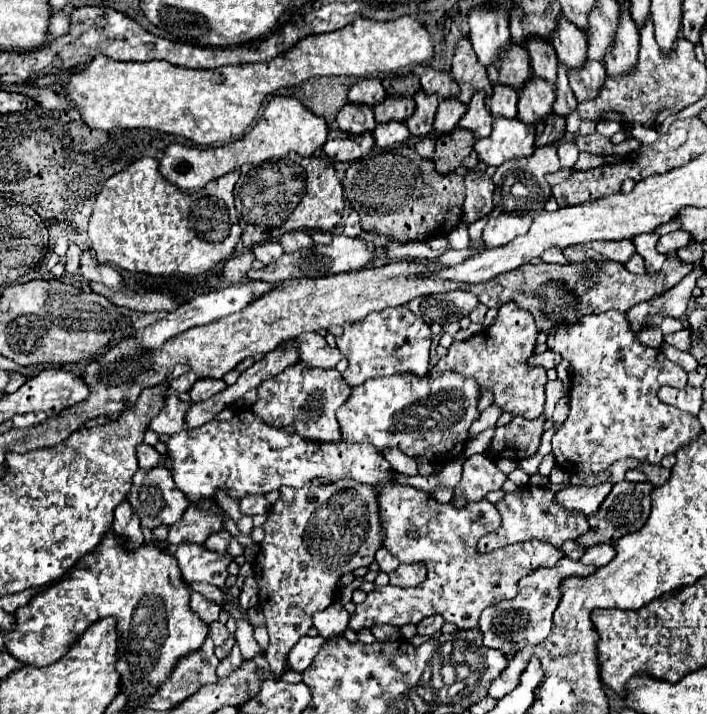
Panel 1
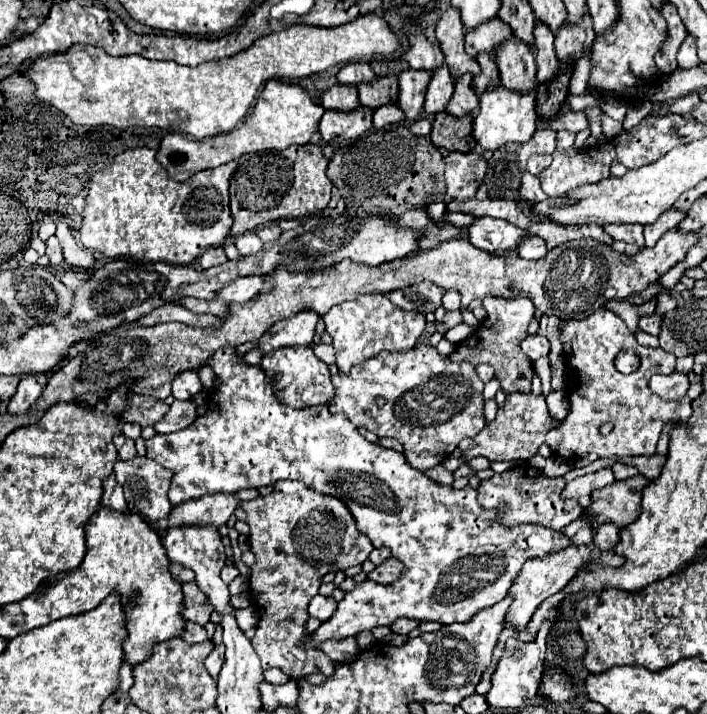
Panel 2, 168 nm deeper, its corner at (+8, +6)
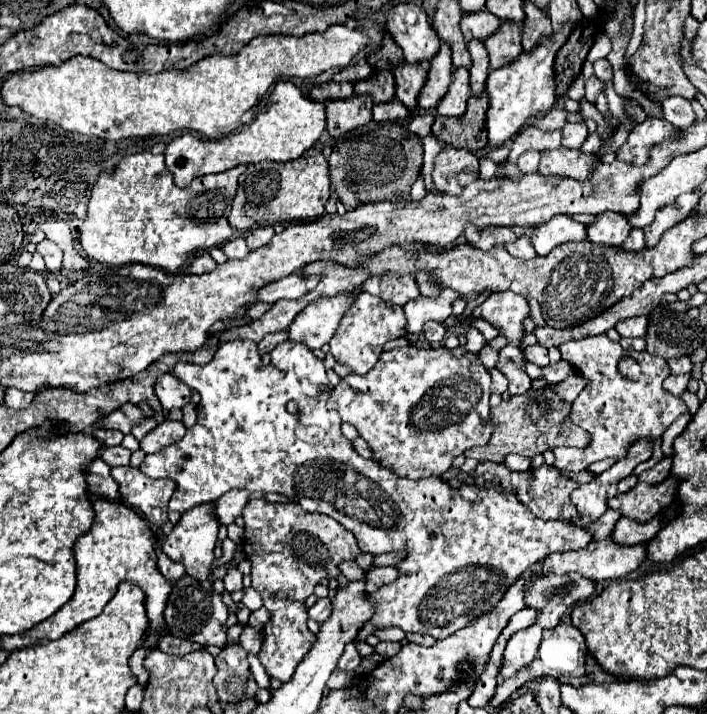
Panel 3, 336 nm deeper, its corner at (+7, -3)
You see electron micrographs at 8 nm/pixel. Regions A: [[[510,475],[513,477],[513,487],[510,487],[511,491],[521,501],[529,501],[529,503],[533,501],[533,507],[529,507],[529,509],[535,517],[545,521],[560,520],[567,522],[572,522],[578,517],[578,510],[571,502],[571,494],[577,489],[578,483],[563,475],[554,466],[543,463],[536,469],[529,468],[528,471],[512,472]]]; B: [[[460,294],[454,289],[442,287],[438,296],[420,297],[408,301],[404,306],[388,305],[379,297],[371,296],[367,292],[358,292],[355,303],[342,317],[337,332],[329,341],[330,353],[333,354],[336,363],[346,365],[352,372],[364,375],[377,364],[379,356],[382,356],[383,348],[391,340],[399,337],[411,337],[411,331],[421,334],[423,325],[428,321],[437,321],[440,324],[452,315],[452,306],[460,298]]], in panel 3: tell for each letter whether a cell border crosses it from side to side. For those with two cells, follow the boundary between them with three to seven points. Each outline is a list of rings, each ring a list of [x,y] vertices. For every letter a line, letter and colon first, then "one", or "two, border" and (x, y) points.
A: one
B: two, border (403, 306), (406, 321), (406, 335)

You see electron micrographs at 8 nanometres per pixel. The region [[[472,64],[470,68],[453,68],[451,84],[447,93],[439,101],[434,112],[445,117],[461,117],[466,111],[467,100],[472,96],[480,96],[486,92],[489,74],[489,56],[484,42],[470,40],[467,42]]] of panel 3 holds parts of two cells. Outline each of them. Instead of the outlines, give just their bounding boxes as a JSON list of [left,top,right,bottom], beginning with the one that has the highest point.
[[467,40,489,96],[434,68,472,117]]

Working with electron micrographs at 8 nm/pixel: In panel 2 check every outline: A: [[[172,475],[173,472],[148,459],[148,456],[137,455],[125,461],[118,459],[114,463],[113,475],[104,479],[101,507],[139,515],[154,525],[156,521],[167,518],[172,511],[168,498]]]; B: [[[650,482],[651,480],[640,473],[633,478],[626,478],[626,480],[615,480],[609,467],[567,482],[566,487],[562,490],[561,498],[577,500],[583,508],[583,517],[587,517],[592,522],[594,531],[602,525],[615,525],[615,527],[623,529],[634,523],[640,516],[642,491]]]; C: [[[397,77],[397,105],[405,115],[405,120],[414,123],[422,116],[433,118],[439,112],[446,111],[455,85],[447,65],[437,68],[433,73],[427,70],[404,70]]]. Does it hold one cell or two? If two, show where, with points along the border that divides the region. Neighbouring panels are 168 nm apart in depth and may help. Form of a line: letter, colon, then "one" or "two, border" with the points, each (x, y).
A: two, border (113, 475), (115, 481), (122, 488), (129, 512)
B: two, border (615, 481), (598, 488), (590, 496), (589, 505), (583, 509)
C: two, border (433, 73), (425, 92), (422, 107), (424, 115)

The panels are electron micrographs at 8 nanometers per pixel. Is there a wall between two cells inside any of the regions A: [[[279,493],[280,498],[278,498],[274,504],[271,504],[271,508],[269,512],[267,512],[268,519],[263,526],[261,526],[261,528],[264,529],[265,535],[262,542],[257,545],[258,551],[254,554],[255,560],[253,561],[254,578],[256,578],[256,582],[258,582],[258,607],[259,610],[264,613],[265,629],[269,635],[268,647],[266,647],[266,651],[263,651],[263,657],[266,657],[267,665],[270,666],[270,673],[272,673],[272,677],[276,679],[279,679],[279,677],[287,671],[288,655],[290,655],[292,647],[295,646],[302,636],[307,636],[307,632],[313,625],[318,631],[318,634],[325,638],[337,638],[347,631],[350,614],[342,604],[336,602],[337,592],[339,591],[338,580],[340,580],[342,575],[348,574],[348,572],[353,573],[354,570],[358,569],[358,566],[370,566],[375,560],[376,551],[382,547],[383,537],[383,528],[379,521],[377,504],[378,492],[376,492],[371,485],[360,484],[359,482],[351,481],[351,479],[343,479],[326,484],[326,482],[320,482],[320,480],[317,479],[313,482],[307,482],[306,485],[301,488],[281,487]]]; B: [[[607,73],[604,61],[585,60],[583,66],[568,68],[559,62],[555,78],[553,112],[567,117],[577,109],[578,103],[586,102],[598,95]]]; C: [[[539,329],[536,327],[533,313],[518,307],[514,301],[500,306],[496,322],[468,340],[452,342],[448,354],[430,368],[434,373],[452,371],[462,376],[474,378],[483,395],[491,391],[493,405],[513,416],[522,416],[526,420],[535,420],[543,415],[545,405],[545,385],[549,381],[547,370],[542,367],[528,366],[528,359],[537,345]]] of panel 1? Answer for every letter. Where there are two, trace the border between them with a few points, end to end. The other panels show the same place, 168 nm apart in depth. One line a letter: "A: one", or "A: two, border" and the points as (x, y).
A: two, border (335, 601), (318, 610), (311, 617), (313, 624)
B: two, border (569, 68), (567, 70), (568, 85), (578, 102)
C: one

